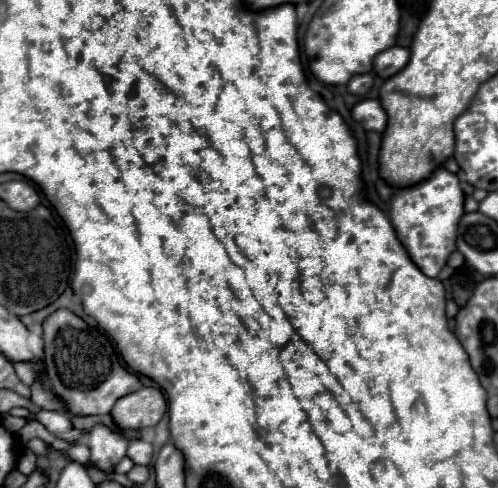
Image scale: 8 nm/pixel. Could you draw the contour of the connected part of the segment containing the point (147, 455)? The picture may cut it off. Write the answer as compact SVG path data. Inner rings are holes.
M142 439L130 441L130 445L128 445L128 457L136 465L148 465L150 459L152 459L152 445L146 443L146 441L142 441Z

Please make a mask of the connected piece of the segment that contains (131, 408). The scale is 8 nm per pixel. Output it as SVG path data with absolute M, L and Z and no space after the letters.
M142 387L116 401L110 415L120 429L148 429L154 427L166 411L166 399L156 387Z

